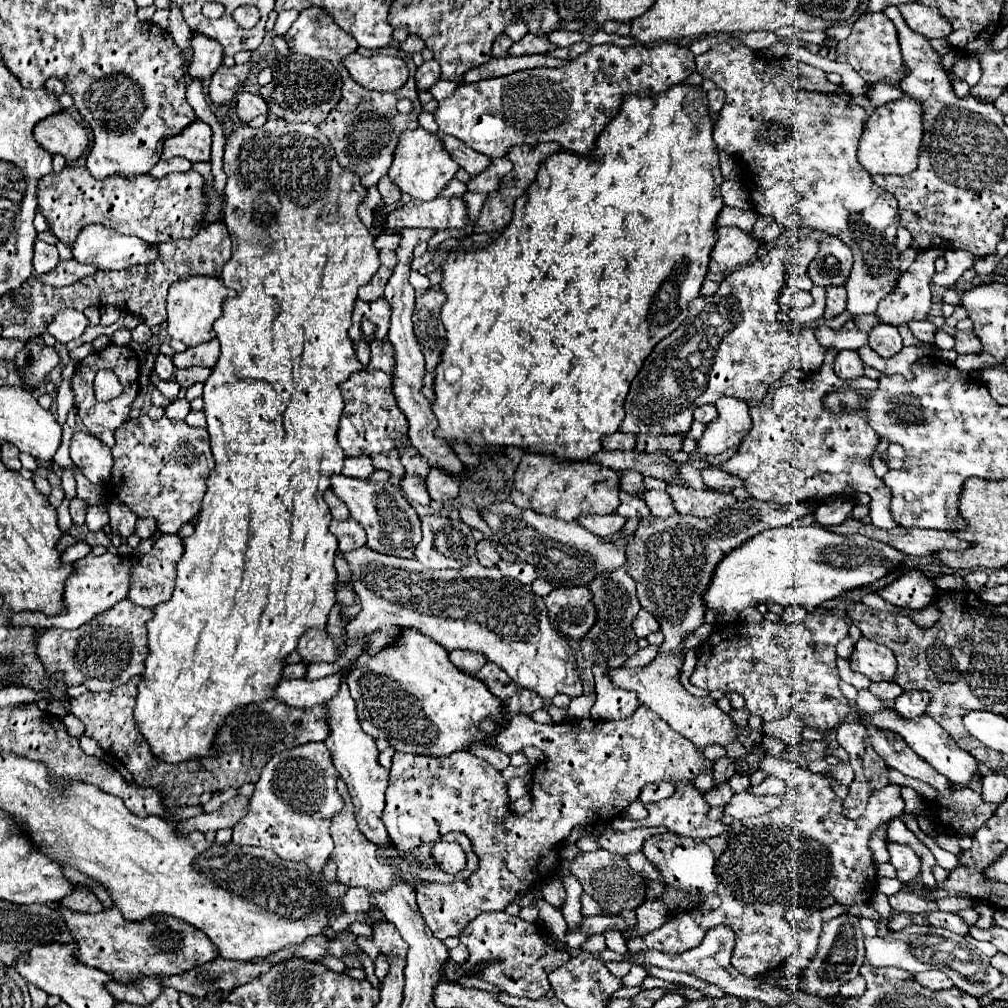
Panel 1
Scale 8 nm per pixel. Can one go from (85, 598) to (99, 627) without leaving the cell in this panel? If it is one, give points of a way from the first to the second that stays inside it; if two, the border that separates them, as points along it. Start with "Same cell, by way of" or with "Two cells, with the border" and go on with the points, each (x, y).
Two cells, with the border (41, 629), (61, 628), (62, 630), (76, 630), (76, 628), (81, 628), (84, 624), (91, 622), (95, 617), (107, 612), (118, 602), (128, 597)

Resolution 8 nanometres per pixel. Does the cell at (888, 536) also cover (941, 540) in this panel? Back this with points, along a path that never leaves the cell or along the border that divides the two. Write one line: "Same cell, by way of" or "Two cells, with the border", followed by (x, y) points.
Same cell, by way of (915, 540)

